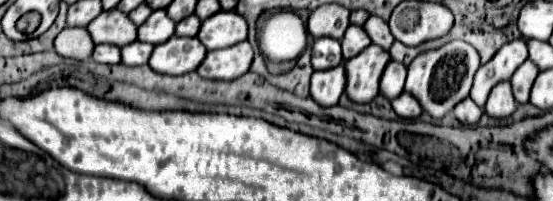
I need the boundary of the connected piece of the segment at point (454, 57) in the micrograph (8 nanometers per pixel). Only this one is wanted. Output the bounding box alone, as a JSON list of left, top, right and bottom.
[406,41,480,119]

